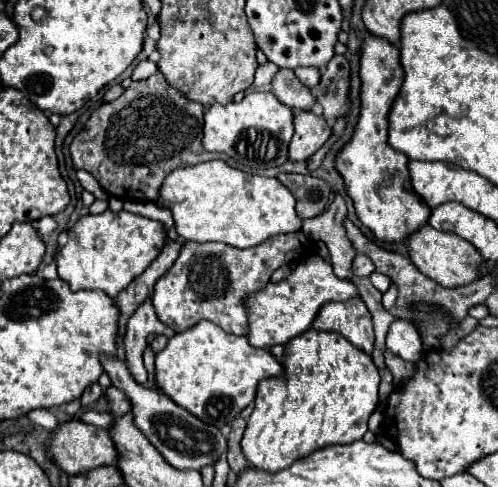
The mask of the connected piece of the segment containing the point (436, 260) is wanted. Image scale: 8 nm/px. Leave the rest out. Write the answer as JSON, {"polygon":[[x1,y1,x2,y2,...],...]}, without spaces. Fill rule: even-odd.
{"polygon":[[422,225,418,231,408,235,406,245,408,245,408,255,412,265,416,265,418,271,422,271,426,277,434,279,442,287,458,287,478,279,478,273,480,273,478,265,482,263,480,253,466,239,454,233,444,233,430,225]]}

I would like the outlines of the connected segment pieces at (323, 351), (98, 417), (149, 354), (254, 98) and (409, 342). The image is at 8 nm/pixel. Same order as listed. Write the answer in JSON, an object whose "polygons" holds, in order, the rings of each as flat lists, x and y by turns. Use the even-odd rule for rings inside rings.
{"polygons":[[[310,329,310,331,304,331,302,335,296,335,294,339,290,339,290,343,286,343,282,367,284,367,284,373,280,377,264,379,258,385,258,391,256,391,256,407,254,407,250,419,248,419,248,427,246,427,244,437,242,437,242,451,244,451,250,465,260,467,264,471,280,471,282,467,290,467,290,463,294,463,294,459,302,459,302,455,310,455,310,451,322,449,326,445,336,445,336,443,354,443,354,441,364,437,364,433,368,431,368,417,372,415,372,411,378,405,378,383,380,383,378,369,376,369,370,355,358,351,358,347,354,347,348,339,342,339,342,335,334,335,334,331,314,331,314,329]],[[88,409,80,415,82,421,86,423,92,423,92,425,98,425,98,427,104,427,104,429,110,429,114,417,110,413,102,413,102,411,94,411,94,409]],[[150,345,144,351,144,365,148,369,148,387,156,389,156,385,154,385,154,351,152,351]],[[254,91,244,95,240,103,230,105,210,105,204,111,204,139,202,147,206,151,226,153,234,161,250,169,280,167,288,161,288,143,294,133,294,113,290,107,278,103,272,91]],[[394,319,386,335,386,347,404,361,416,363,422,355,422,339,410,321]]]}

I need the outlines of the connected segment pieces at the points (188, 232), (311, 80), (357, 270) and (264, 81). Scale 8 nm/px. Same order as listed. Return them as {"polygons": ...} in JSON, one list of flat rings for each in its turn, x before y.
{"polygons":[[[206,161,172,171,162,183,156,205,170,209,176,233,184,241,218,241,236,249,260,245,272,235,300,231,302,219,296,215,296,199,278,181,262,175,248,175,224,161]],[[296,67,294,73,296,73,296,77,298,77,306,87,310,87,310,89,316,87,318,81,320,81,320,71,314,69,314,67]],[[356,253,354,263,352,263,352,273,360,275,360,277,370,277,374,273,374,263,366,255]],[[266,61,264,65,258,65,256,75,254,75,254,85,256,85,256,87,266,87,266,85,270,85,270,81,272,81,272,77,274,77,274,71,278,71,278,67,276,67,274,63,270,63,270,61]]]}

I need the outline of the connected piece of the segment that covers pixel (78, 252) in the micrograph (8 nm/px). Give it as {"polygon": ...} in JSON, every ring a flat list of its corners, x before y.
{"polygon":[[104,211,100,215,86,215,68,229,68,241,58,251,58,277,66,281,74,291,100,289,108,297,116,297,130,281,146,271,146,267,162,251,164,243,166,233,158,221,128,211]]}

